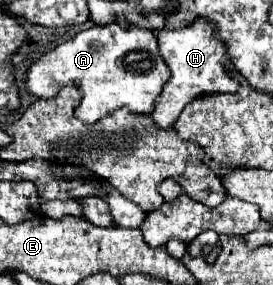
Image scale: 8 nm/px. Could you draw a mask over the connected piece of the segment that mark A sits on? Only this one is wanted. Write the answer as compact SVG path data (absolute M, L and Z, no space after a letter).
M111 23L85 29L53 51L43 53L29 65L25 85L31 95L47 99L55 97L63 85L73 83L83 93L75 115L83 123L95 123L121 107L129 107L131 113L149 113L167 79L169 69L159 55L155 33L139 27L123 29L119 23Z

